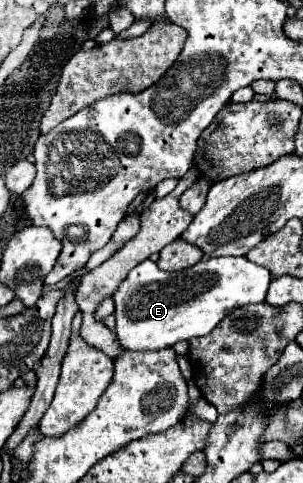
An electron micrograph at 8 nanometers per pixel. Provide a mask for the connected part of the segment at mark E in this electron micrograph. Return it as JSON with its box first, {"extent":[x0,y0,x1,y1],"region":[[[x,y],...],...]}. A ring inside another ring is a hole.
{"extent":[113,257,271,351],"region":[[[209,257],[183,271],[163,271],[151,259],[133,267],[113,293],[113,335],[123,351],[159,351],[177,341],[203,337],[233,309],[265,301],[271,273],[247,257]]]}

